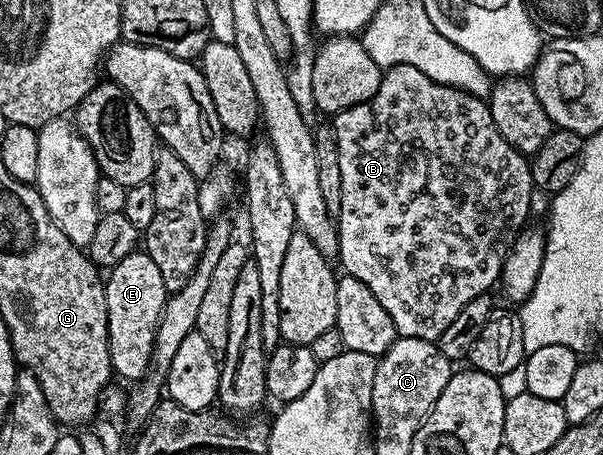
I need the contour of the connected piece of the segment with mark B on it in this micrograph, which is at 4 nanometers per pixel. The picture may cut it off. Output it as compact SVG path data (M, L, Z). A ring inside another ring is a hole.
M415 65L388 68L381 76L375 97L332 116L331 126L339 149L339 177L343 177L343 201L335 222L339 237L339 263L345 266L344 274L355 276L363 281L363 285L367 285L367 289L371 289L371 293L375 293L379 305L383 305L383 309L391 313L391 321L395 321L395 329L400 338L435 341L443 333L443 329L447 329L447 325L451 325L451 321L455 321L455 317L463 313L463 305L467 305L467 301L475 301L475 297L492 292L492 287L500 280L507 253L526 226L525 219L530 218L529 206L535 190L530 160L503 139L503 135L495 127L486 100L431 81L431 77L427 77L427 73L419 73Z

